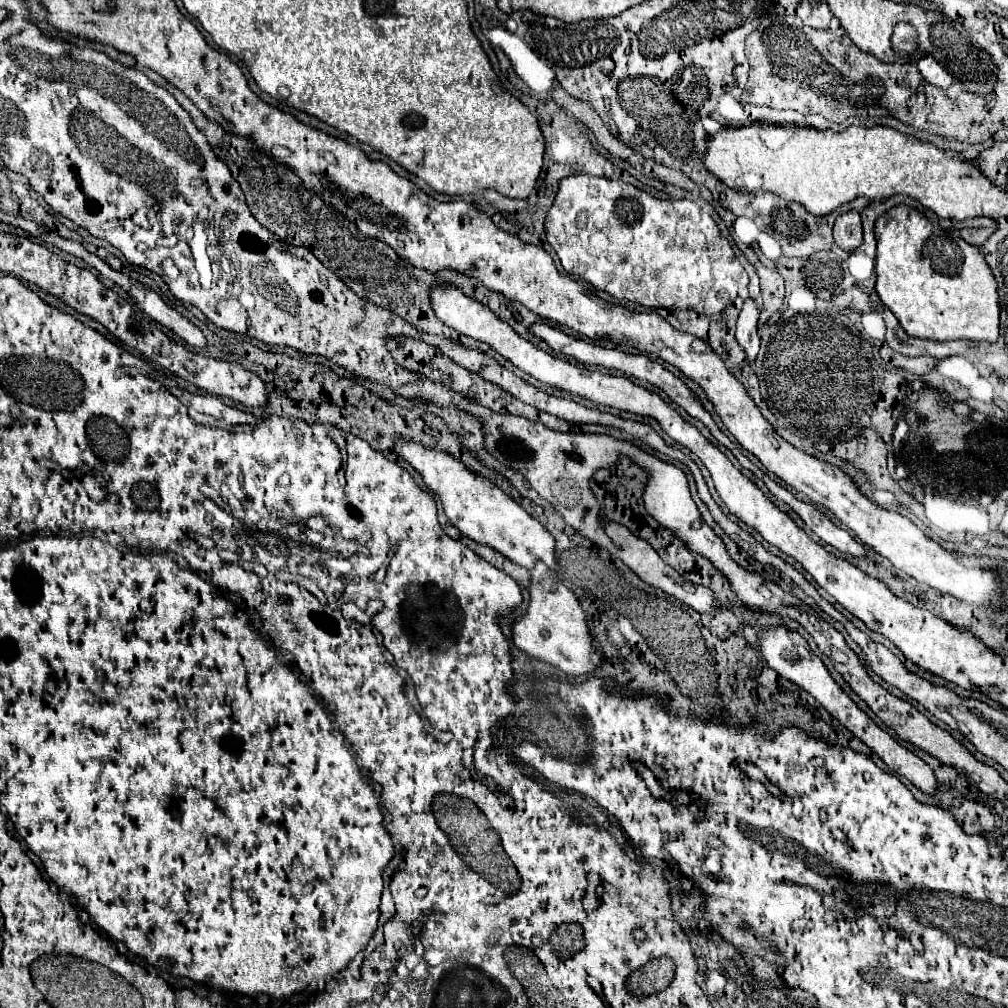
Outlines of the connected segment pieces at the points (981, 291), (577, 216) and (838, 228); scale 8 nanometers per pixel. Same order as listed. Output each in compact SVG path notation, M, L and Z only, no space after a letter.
M897 205L875 223L877 283L875 291L893 311L909 337L951 341L997 341L999 295L997 281L977 247L961 239L959 231L933 225L913 207Z
M577 173L577 175L571 175L567 179L563 179L559 183L559 191L557 191L557 197L555 197L555 203L553 207L549 209L547 213L547 219L545 219L545 231L547 231L547 241L551 243L551 247L555 249L557 257L561 259L561 265L563 269L569 273L569 275L575 275L575 277L581 277L585 279L587 283L591 283L595 289L601 289L601 291L607 291L611 293L613 297L619 297L619 299L627 299L627 301L633 301L633 303L639 303L643 307L665 307L665 309L695 309L697 313L703 313L703 315L715 315L715 313L721 313L731 301L735 301L735 297L739 297L739 293L749 285L749 275L747 271L741 267L741 263L737 261L729 241L721 235L719 231L719 225L715 223L715 219L701 209L701 205L693 199L657 199L641 189L637 189L635 185L631 183L623 183L623 181L611 181L607 177L593 177L593 175L587 175L587 173Z
M847 211L843 213L837 221L835 221L835 227L833 227L833 237L835 237L835 243L845 249L845 251L855 251L861 241L863 241L863 223L859 221L859 213L857 211Z

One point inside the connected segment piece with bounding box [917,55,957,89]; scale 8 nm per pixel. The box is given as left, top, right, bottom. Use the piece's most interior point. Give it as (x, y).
(932, 71)

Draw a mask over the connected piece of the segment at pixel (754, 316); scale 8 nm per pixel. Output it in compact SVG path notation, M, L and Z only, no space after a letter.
M745 299L743 309L737 319L737 341L745 349L749 363L755 361L759 353L759 333L757 333L757 321L759 321L759 303L755 299Z

